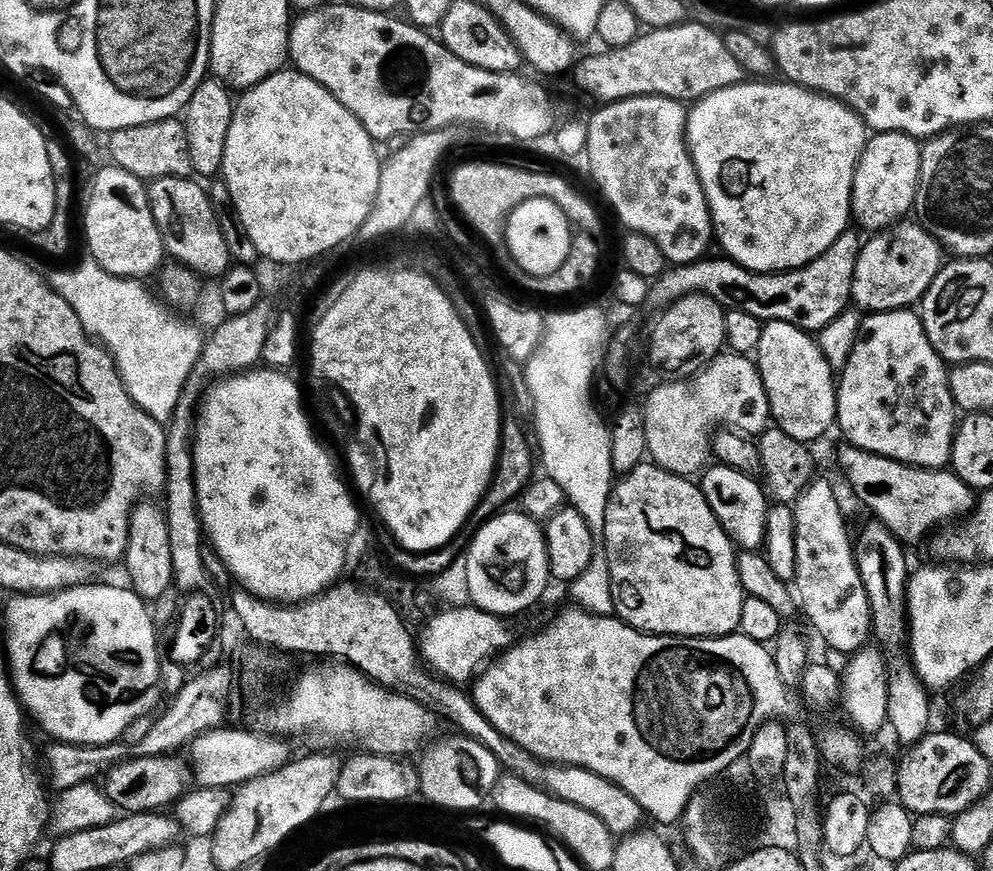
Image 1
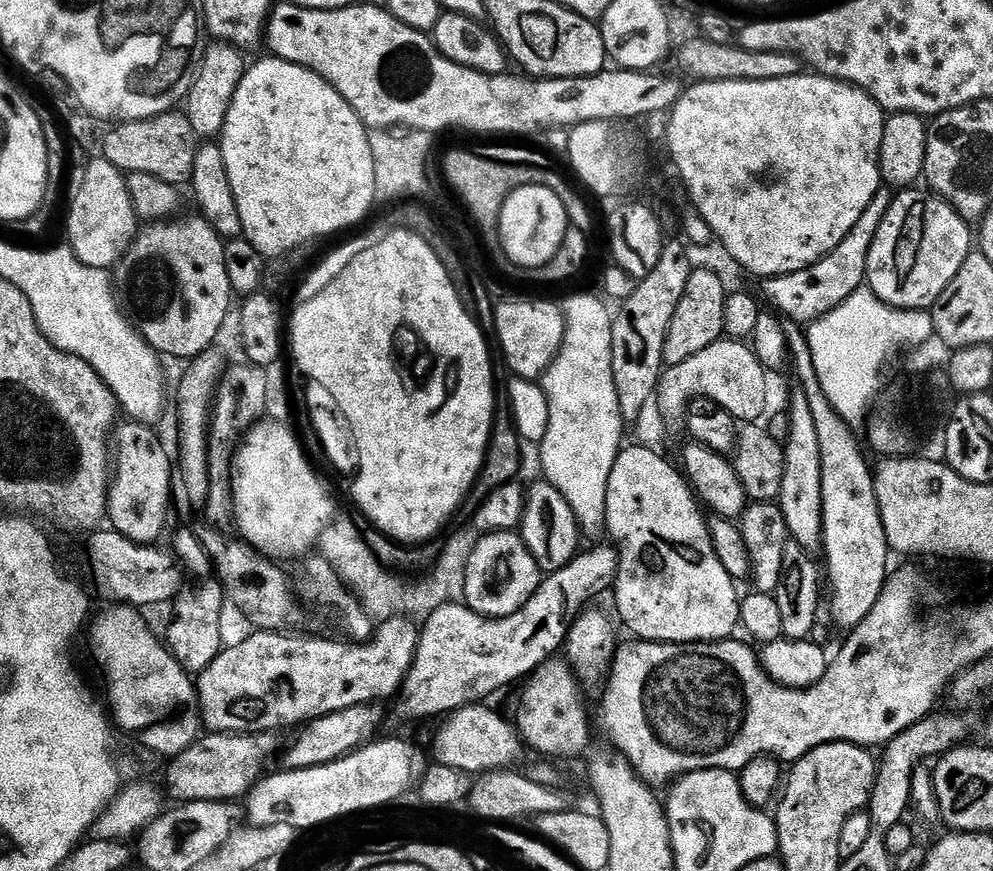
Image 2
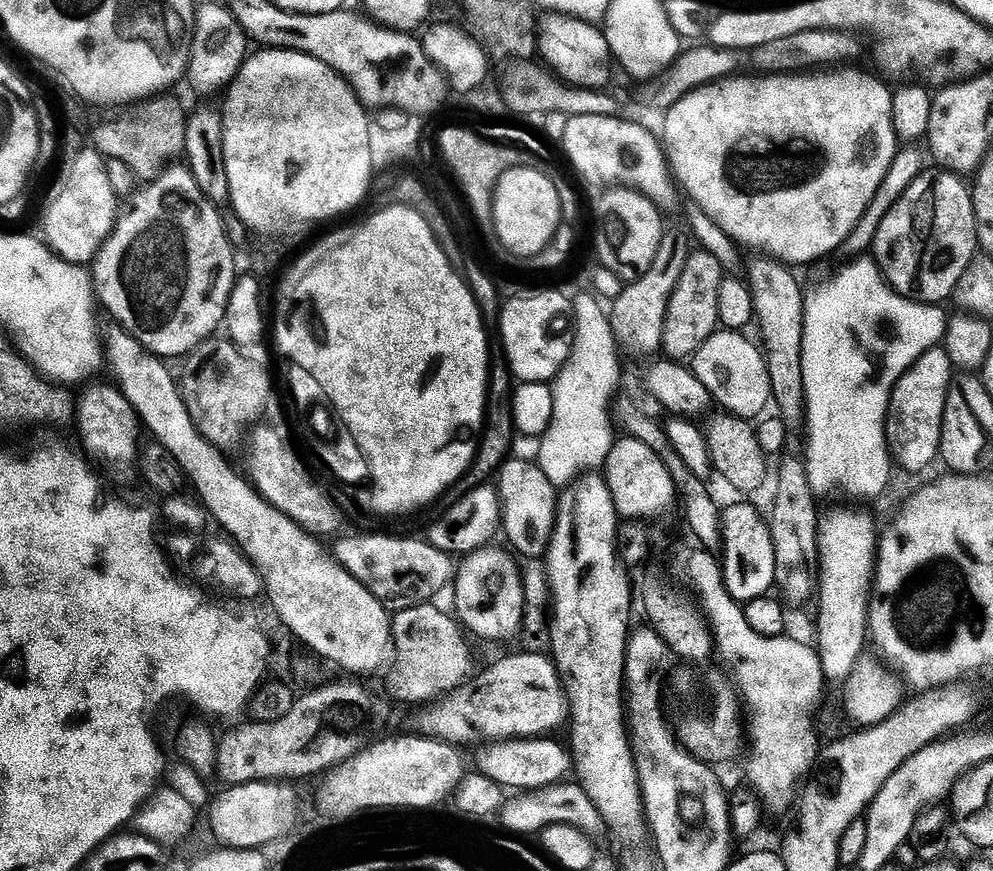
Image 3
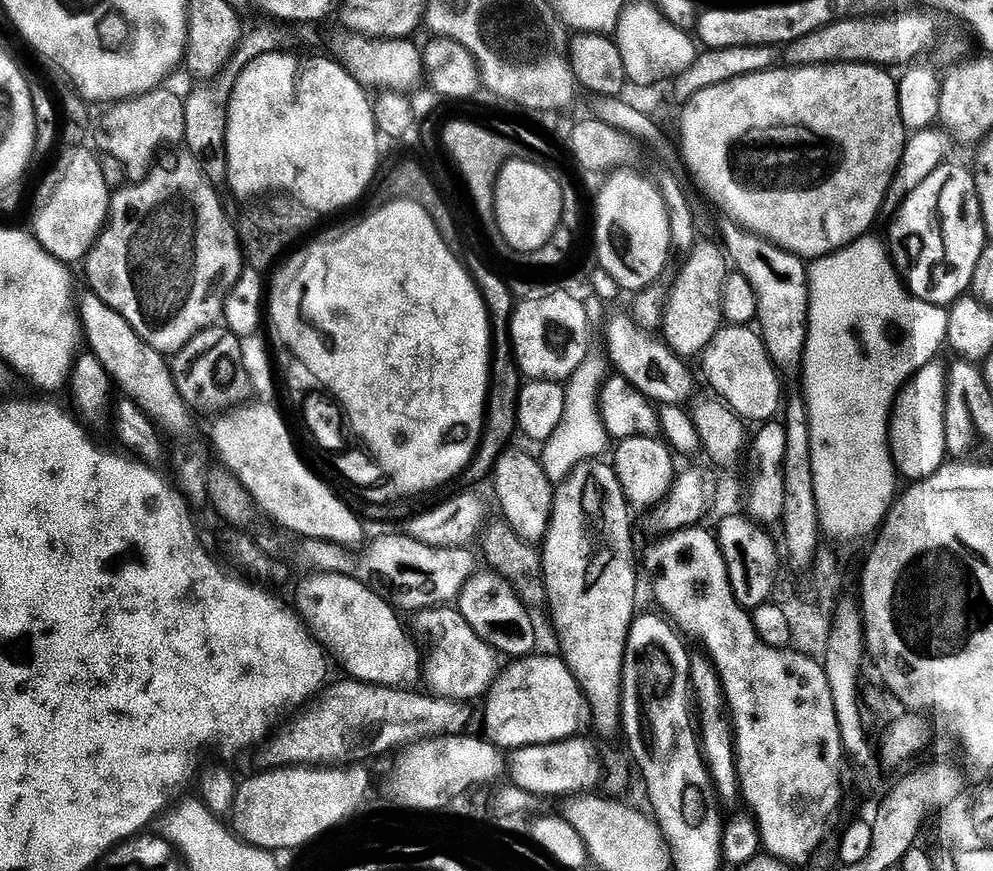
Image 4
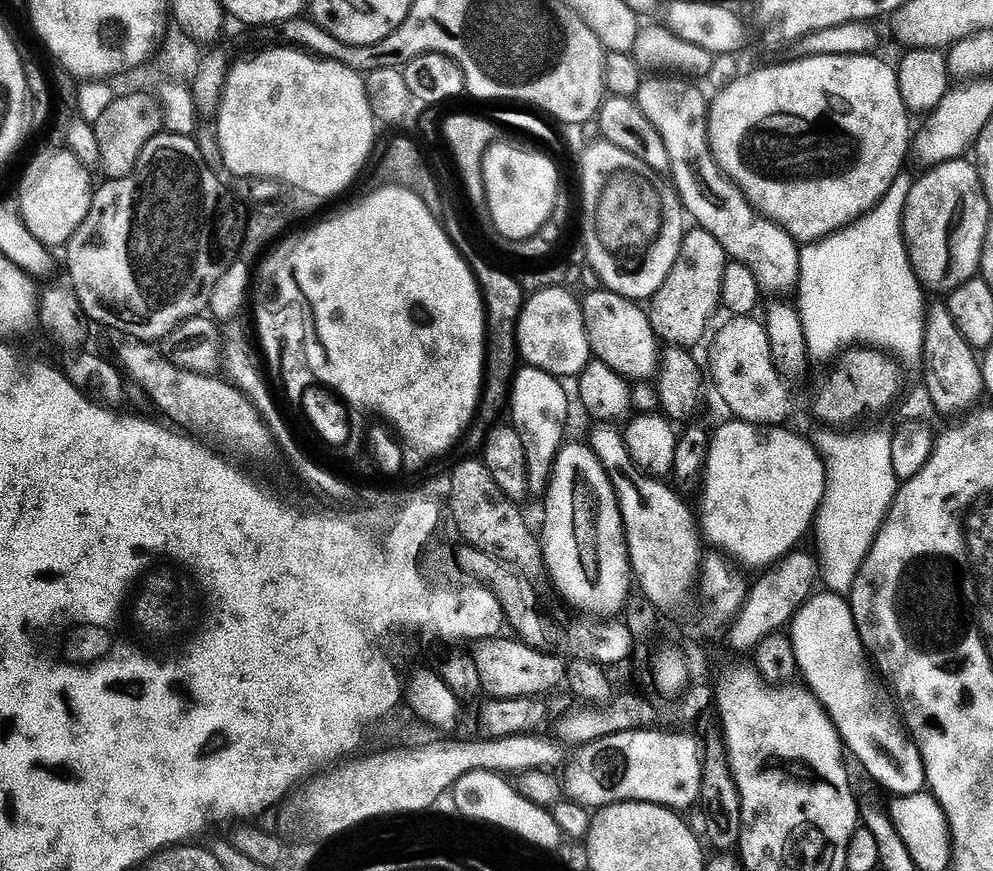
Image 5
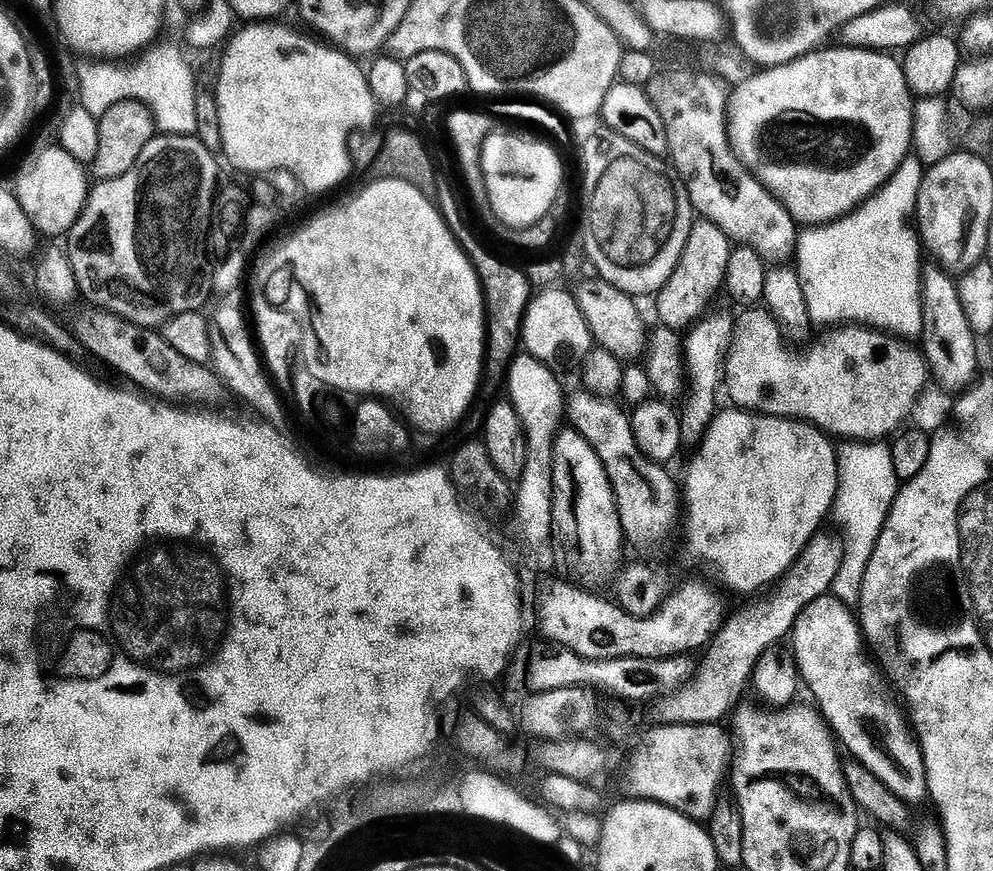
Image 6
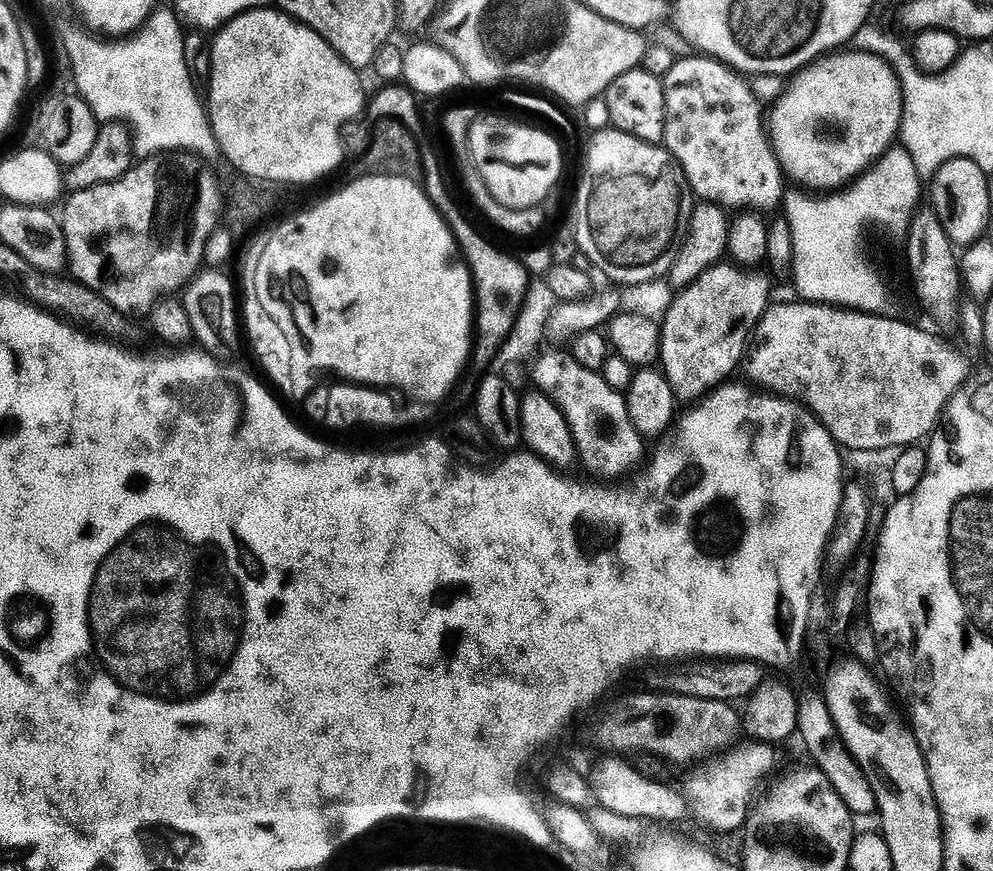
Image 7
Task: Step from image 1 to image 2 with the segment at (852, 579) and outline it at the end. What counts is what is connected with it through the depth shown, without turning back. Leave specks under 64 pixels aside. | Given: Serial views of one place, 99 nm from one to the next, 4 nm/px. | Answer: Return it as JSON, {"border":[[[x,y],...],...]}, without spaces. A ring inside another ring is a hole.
{"border":[[[800,390],[794,392],[792,409],[787,409],[786,412],[789,423],[788,439],[784,449],[784,477],[778,503],[788,527],[789,537],[808,552],[816,554],[821,551],[824,543],[822,466],[820,465],[818,435],[806,397]]]}

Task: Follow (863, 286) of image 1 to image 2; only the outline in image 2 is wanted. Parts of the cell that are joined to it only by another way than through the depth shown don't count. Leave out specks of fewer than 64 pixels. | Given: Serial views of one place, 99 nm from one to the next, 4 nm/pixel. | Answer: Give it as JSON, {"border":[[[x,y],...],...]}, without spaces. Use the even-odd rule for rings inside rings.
{"border":[[[912,186],[900,190],[892,197],[892,204],[882,218],[882,226],[878,226],[878,234],[874,234],[874,242],[868,255],[867,291],[875,294],[882,302],[892,308],[901,310],[928,310],[954,282],[954,274],[962,270],[962,262],[966,262],[969,252],[974,248],[974,232],[969,221],[956,213],[942,197],[931,191],[919,192],[919,187]]]}

